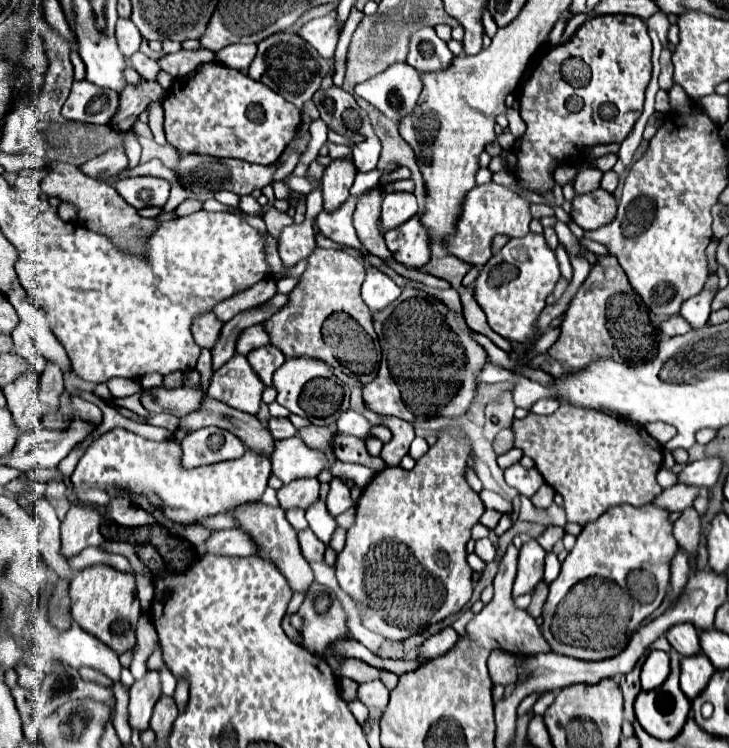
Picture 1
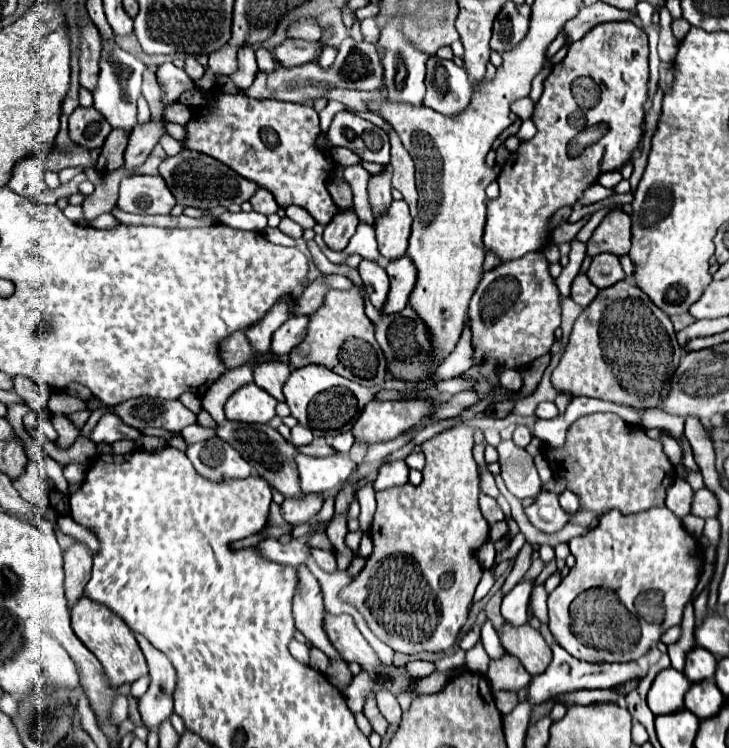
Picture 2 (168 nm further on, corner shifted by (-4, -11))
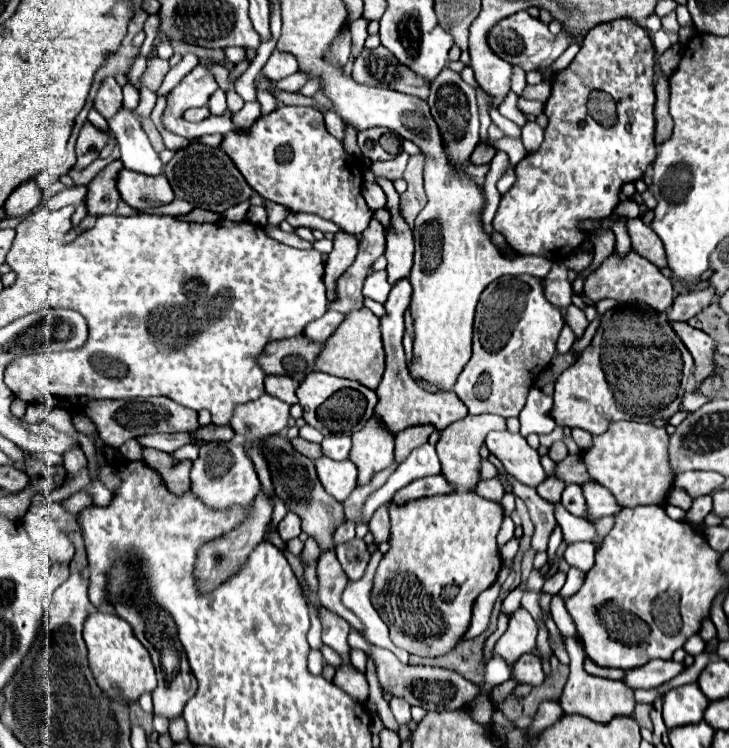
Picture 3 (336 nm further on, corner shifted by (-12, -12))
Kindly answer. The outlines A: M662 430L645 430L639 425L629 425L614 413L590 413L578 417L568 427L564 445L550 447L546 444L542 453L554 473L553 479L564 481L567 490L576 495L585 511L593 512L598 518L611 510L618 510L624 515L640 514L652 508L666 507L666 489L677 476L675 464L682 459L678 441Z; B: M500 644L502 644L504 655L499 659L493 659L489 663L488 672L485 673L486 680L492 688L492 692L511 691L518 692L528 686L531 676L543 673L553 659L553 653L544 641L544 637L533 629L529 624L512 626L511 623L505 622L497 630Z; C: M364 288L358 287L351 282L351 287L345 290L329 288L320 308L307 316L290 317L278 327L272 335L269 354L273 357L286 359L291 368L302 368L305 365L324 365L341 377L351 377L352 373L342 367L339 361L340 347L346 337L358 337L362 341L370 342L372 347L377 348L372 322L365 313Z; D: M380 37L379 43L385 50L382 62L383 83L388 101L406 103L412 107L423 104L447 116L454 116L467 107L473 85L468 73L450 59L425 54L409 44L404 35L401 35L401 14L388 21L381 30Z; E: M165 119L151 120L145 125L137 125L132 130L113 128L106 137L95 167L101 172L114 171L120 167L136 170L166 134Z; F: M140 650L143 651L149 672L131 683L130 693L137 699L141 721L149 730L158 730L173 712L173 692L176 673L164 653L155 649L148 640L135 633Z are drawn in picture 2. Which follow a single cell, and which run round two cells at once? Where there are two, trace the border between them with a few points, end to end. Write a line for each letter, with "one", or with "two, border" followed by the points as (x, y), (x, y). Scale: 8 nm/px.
A: two, border (647, 430), (646, 432), (661, 444), (663, 453), (674, 464)
B: two, border (505, 653), (514, 655), (531, 675)
C: two, border (307, 315), (303, 339), (288, 352), (286, 358)
D: two, border (431, 55), (424, 63), (425, 93), (423, 103)
E: two, border (131, 130), (123, 150), (121, 166)
F: two, border (148, 673), (150, 676), (149, 685), (137, 699)

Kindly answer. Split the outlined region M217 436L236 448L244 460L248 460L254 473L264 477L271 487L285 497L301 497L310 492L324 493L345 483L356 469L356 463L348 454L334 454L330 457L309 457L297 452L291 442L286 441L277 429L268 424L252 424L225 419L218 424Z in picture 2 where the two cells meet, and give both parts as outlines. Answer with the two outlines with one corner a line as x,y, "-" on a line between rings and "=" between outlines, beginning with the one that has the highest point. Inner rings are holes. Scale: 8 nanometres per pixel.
225,419
218,424
217,436
229,443
231,447
236,448
244,460
248,460
253,467
254,473
264,477
271,487
280,491
285,497
301,497
304,492
301,491
299,475
297,475
297,466
295,458
297,448
291,442
286,441
277,429
270,427
268,424
252,424
230,421
=
297,452
295,463
301,491
324,493
345,483
356,469
356,463
348,454
334,454
330,457
309,457

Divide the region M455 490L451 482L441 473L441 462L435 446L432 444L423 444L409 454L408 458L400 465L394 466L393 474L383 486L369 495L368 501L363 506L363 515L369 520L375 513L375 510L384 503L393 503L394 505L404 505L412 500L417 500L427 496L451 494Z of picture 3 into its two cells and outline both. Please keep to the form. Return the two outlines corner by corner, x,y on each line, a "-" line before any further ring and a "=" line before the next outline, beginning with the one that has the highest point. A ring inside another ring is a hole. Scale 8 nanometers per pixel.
427,443
416,448
404,462
394,466
393,474
388,481
369,495
368,501
363,506
364,518
369,520
379,506
386,502
391,503
394,494
413,480
437,474
441,474
441,462
435,446
=
442,473
425,476
425,478
413,480
410,484
396,492
391,503
394,505
404,505
412,500
427,496
443,495
444,493
451,494
453,490
455,490
455,487
453,487
451,482
448,482
448,479

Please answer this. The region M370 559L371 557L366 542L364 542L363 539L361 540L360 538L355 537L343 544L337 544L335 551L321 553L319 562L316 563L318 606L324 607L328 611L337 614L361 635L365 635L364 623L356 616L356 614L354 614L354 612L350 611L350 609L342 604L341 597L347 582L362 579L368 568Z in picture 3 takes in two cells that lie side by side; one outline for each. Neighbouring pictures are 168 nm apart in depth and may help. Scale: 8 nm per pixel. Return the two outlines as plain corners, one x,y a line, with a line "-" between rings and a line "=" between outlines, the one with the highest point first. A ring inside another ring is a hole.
355,537
343,544
337,544
335,551
349,581
362,579
371,559
366,542
=
336,551
321,553
317,567
317,600
318,606
334,612
341,619
355,628
361,635
365,635
364,623
354,612
342,604
341,597
349,582

